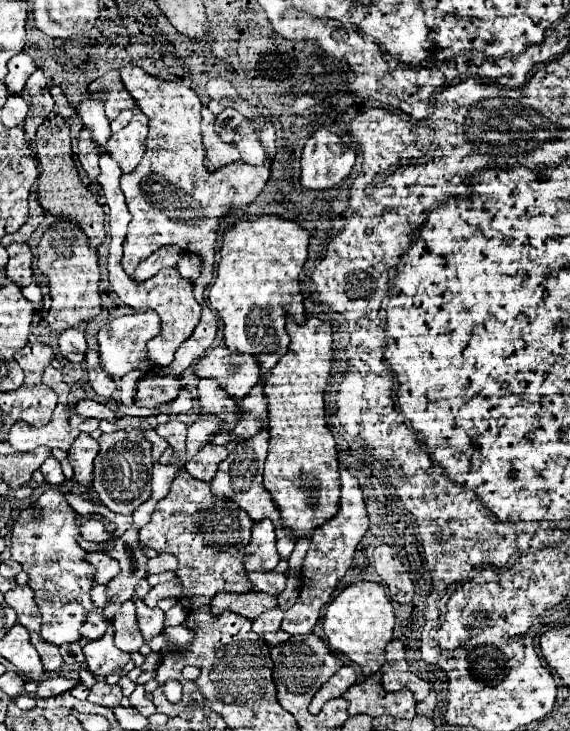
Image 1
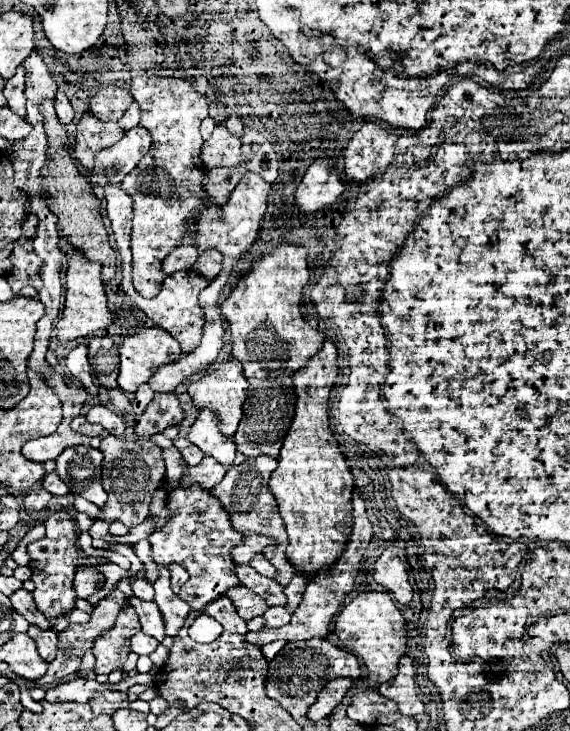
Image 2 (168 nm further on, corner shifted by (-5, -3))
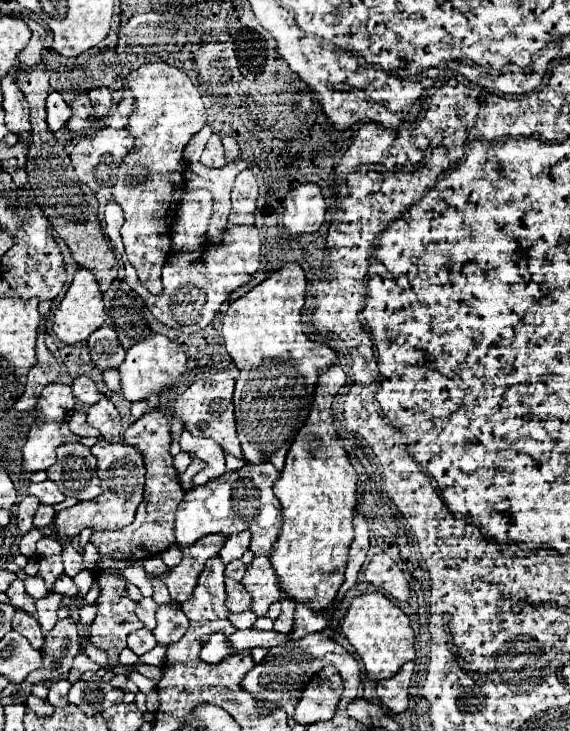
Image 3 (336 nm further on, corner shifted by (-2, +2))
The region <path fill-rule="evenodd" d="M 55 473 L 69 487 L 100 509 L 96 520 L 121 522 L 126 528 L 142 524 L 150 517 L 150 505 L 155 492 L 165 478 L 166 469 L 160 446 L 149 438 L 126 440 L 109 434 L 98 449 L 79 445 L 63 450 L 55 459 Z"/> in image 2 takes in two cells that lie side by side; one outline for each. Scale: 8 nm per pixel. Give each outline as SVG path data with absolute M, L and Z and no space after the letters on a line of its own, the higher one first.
M109 434L101 440L98 450L103 453L101 480L107 500L96 515L96 520L105 520L109 524L116 520L128 529L142 524L150 517L152 498L166 475L160 446L149 438L131 441Z
M79 445L63 450L55 459L55 473L69 487L70 493L79 494L102 508L107 493L102 486L103 453L89 445Z

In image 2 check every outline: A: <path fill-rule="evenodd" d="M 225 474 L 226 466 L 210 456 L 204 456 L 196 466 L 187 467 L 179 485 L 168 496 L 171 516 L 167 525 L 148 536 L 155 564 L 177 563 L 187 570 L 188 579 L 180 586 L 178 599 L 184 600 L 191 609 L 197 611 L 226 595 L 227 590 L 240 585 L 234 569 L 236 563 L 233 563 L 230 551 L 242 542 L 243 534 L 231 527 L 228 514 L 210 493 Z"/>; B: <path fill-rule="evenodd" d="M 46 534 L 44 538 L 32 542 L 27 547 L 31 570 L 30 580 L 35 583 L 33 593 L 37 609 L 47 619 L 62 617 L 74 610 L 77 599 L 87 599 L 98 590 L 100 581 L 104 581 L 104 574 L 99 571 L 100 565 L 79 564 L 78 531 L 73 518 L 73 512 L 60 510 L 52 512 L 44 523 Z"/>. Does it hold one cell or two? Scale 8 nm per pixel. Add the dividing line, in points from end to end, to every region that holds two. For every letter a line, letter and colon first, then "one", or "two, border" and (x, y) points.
A: two, border (177, 485), (186, 487), (197, 484), (202, 489), (209, 491)
B: two, border (79, 564), (73, 575), (73, 589), (77, 598)

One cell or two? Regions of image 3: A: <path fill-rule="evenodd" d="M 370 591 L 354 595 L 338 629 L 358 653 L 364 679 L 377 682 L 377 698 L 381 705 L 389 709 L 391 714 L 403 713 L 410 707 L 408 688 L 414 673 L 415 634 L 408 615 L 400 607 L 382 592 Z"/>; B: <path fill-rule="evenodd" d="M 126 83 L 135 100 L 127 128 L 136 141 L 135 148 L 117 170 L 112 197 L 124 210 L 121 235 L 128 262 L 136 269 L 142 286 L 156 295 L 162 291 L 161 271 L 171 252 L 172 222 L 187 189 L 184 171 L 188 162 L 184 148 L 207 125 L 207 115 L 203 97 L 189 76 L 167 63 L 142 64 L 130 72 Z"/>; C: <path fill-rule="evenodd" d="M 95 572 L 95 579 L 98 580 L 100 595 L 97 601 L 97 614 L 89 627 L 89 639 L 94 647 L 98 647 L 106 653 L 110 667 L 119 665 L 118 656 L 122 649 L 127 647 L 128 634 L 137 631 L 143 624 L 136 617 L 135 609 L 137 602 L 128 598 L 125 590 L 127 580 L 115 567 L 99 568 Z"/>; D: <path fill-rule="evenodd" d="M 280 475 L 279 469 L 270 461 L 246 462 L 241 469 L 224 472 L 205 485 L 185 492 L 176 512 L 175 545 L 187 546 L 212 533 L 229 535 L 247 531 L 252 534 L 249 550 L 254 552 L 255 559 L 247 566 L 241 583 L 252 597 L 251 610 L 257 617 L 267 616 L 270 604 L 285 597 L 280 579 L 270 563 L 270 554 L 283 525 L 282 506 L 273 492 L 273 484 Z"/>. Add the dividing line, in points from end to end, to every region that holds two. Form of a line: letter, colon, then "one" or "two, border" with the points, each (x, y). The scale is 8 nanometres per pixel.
A: two, border (411, 661), (408, 660), (393, 675), (380, 679), (377, 682)
B: one
C: one
D: one

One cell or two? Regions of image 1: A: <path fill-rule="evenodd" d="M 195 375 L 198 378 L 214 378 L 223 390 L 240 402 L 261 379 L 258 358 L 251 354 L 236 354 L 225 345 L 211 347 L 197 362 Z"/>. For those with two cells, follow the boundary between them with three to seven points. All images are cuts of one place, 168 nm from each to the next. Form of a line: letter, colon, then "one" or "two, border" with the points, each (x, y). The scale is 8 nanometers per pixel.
A: one

